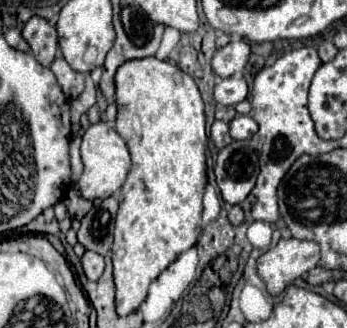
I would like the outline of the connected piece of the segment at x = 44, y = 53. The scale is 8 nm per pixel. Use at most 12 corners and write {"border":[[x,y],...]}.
{"border":[[45,18],[23,28],[31,54],[43,66],[58,56],[58,35]]}

